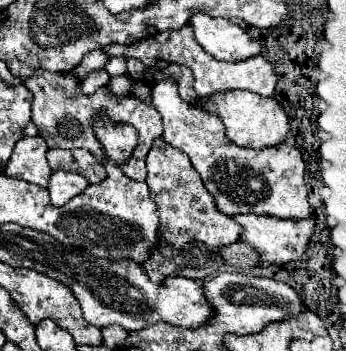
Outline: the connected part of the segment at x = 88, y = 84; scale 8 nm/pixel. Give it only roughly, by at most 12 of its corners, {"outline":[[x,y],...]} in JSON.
{"outline":[[103,69],[89,73],[79,83],[85,95],[93,95],[109,81]]}

